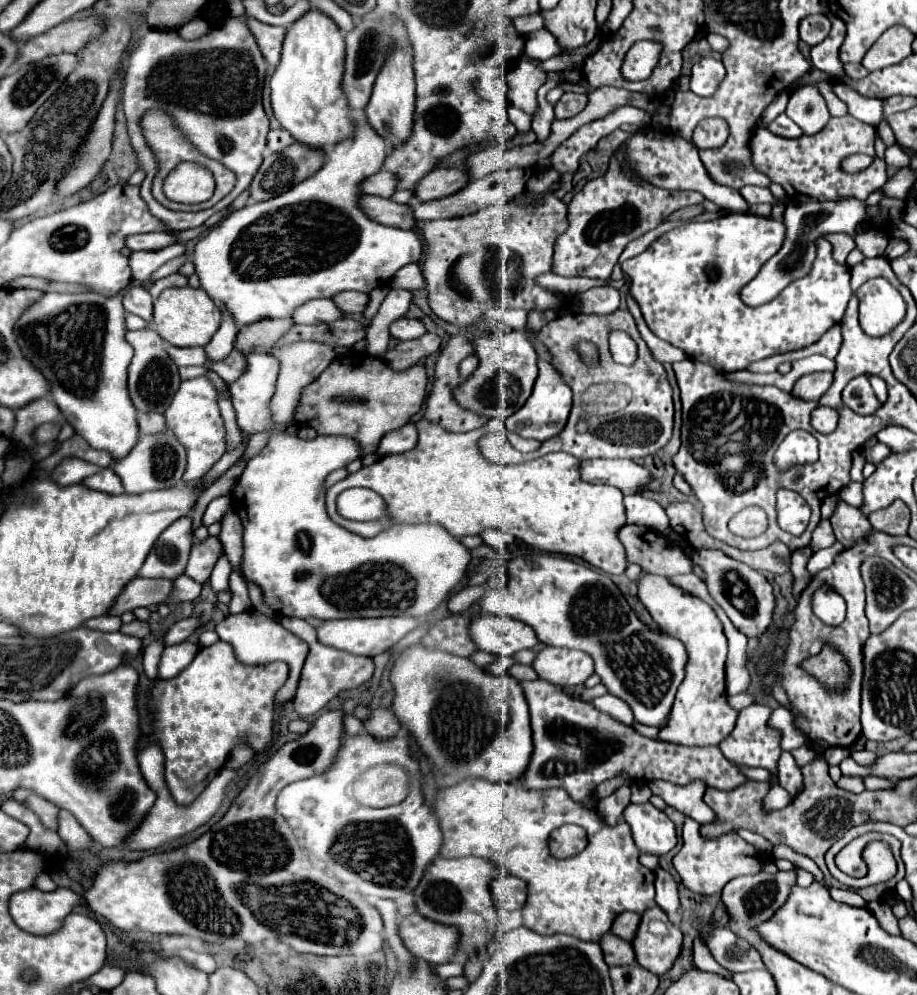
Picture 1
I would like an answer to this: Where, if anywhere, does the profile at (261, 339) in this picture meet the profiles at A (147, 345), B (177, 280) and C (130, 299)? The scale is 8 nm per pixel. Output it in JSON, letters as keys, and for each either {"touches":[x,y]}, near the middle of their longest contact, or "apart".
{"A":"apart","B":"apart","C":"apart"}

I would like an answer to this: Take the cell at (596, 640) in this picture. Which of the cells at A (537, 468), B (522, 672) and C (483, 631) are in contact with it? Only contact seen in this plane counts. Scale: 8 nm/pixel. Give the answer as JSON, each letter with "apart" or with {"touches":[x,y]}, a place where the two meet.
{"A":{"touches":[540,551]},"B":"apart","C":{"touches":[517,620]}}

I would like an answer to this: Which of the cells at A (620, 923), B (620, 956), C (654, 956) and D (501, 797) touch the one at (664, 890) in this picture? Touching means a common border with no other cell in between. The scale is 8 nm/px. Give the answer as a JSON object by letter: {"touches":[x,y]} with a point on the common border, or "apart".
{"A":"apart","B":"apart","C":{"touches":[664,910]},"D":{"touches":[654,889]}}

